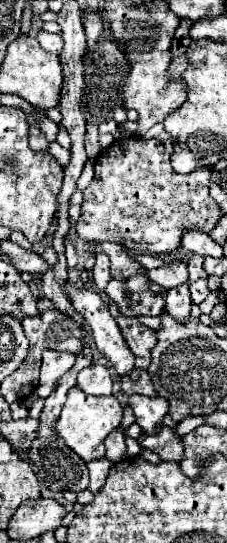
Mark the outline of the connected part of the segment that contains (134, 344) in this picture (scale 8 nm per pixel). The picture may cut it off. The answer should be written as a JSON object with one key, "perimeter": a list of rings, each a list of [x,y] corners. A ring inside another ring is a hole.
{"perimeter":[[[117,316],[117,324],[123,330],[125,342],[135,354],[135,368],[147,370],[151,364],[151,350],[157,344],[155,330],[143,326],[137,318],[125,318],[125,316]]]}

